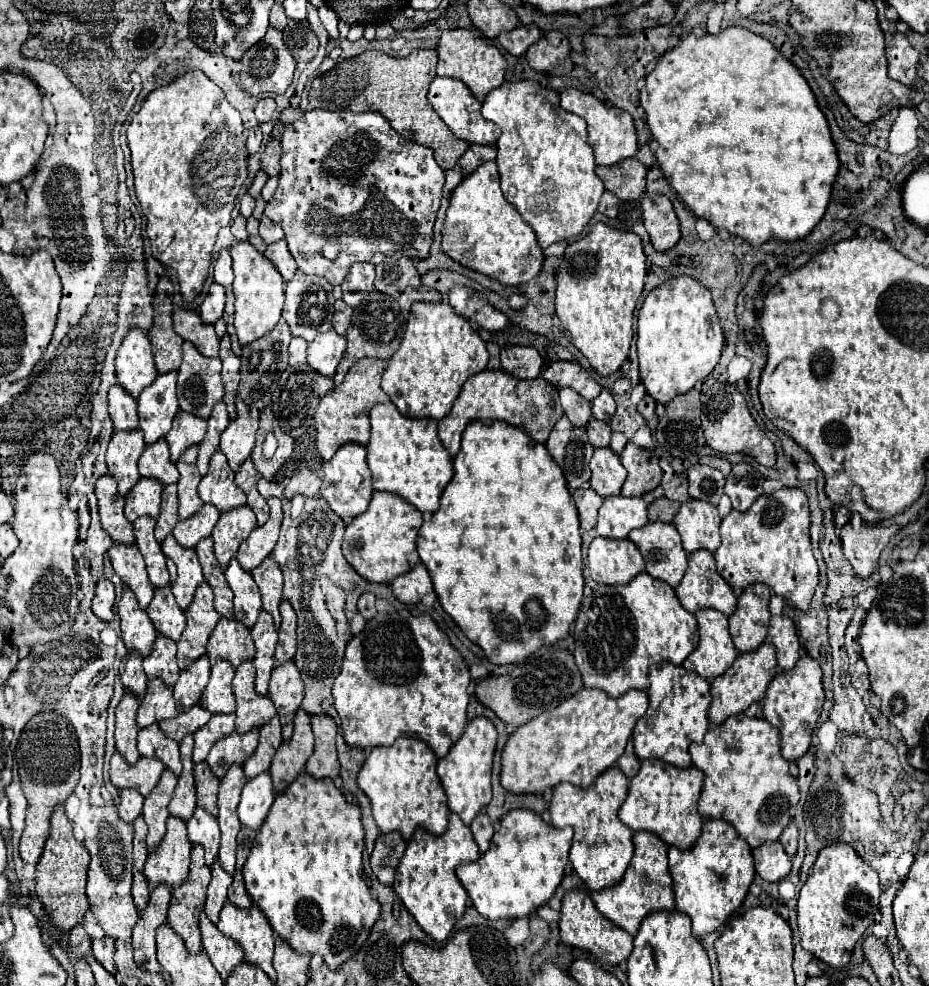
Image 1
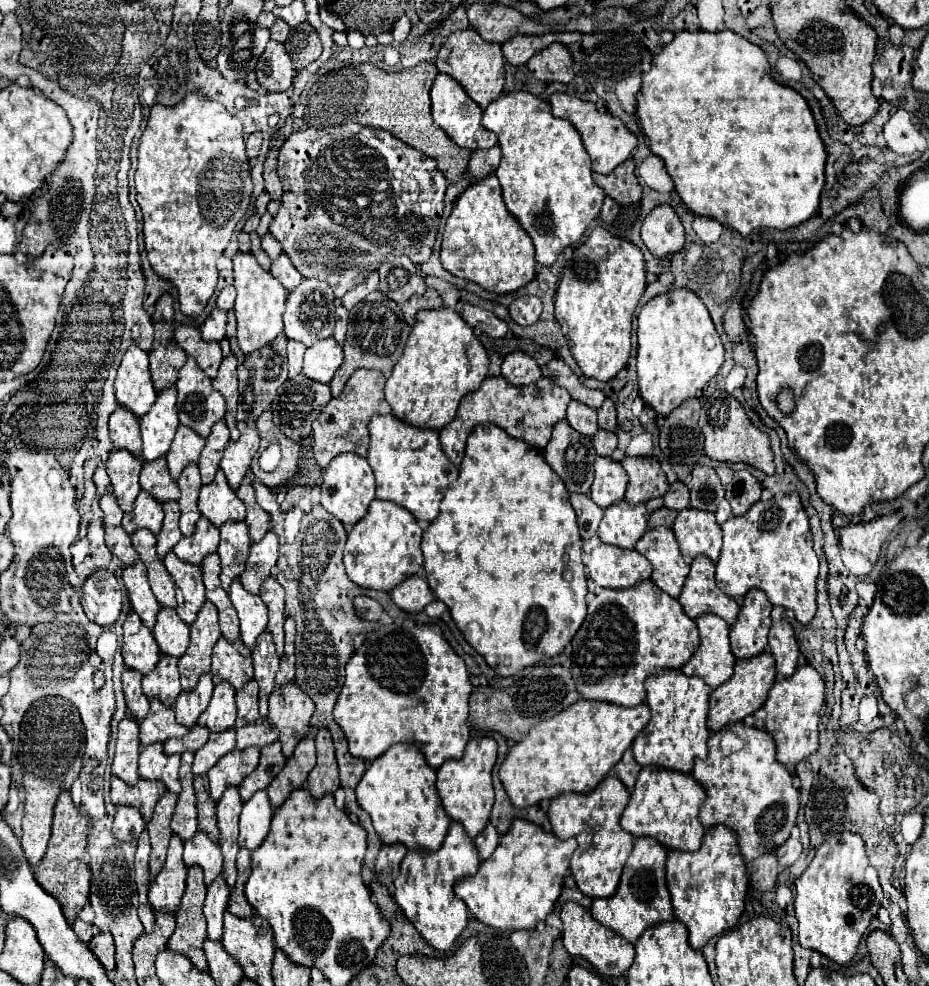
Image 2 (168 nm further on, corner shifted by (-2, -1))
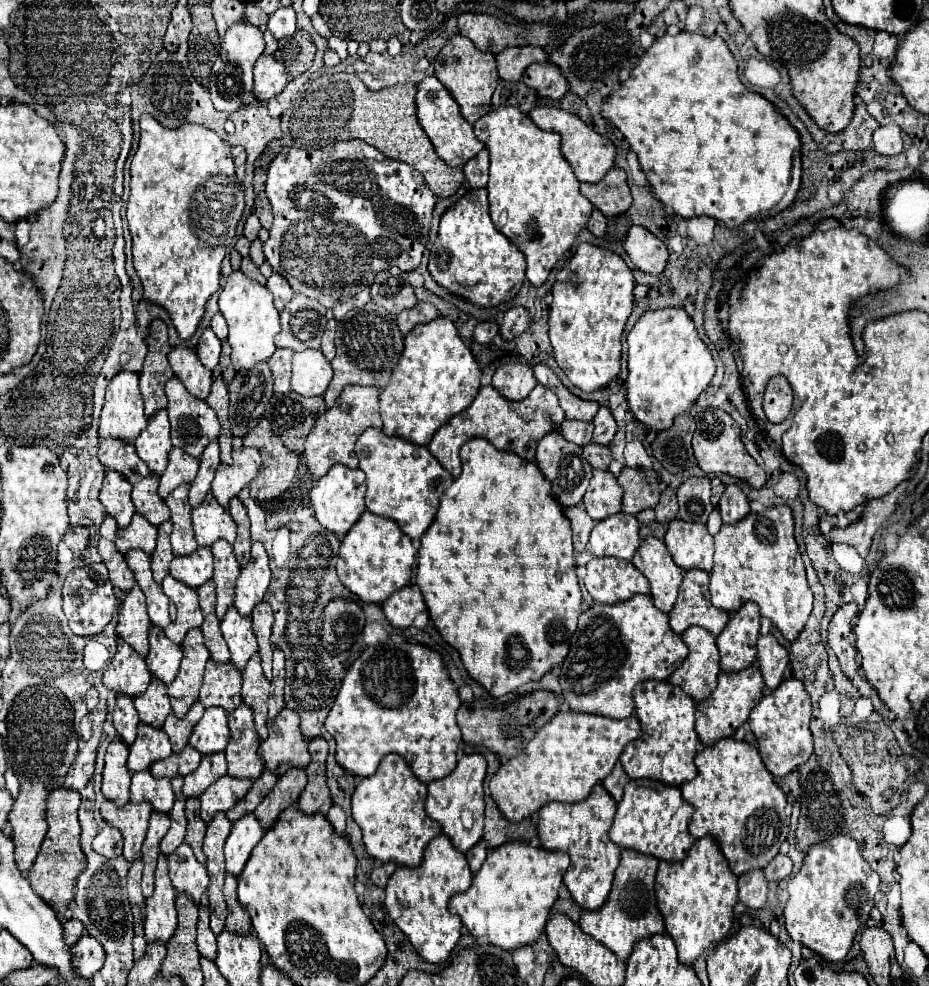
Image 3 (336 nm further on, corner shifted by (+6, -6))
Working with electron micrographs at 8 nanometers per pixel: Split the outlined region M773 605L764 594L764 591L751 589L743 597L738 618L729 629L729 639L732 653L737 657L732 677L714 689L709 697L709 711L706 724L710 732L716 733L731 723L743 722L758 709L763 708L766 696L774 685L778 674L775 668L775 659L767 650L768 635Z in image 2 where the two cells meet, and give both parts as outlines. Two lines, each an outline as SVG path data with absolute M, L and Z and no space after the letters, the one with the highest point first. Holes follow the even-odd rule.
M751 589L743 597L738 618L729 629L732 653L737 659L748 659L767 652L773 605L764 591Z
M768 651L752 658L737 659L732 677L710 693L706 721L708 730L716 733L731 723L743 722L745 717L763 708L766 696L777 678L775 659Z

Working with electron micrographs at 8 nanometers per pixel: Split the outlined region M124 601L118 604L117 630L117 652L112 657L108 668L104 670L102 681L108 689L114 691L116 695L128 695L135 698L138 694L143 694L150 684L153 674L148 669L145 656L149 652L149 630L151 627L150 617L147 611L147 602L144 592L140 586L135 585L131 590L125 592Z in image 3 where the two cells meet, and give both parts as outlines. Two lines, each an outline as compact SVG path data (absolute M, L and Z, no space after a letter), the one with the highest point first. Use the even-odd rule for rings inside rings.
M135 585L125 592L124 601L118 604L117 635L128 642L139 656L145 657L149 652L150 617L147 602L140 586Z
M118 637L117 643L117 652L108 668L104 670L102 681L116 695L122 694L135 698L145 692L153 674L148 669L146 658L139 656L128 642Z

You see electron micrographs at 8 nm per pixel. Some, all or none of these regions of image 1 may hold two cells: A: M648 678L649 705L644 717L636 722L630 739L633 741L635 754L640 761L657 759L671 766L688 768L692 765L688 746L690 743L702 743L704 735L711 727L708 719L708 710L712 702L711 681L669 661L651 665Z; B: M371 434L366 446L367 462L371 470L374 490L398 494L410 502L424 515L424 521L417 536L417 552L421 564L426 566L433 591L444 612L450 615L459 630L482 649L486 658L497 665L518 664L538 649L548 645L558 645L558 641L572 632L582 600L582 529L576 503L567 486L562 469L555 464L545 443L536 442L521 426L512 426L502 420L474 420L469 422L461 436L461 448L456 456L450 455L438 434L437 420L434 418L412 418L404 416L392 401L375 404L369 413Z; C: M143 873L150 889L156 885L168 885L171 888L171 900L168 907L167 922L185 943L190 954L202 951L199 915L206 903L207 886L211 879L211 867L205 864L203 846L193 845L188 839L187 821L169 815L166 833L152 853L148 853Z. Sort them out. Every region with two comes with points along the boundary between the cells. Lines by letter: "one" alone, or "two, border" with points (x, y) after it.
A: one
B: two, border (453, 457), (453, 475), (441, 491), (438, 507), (430, 514), (424, 516)
C: two, border (193, 845), (190, 852), (187, 876), (171, 889)

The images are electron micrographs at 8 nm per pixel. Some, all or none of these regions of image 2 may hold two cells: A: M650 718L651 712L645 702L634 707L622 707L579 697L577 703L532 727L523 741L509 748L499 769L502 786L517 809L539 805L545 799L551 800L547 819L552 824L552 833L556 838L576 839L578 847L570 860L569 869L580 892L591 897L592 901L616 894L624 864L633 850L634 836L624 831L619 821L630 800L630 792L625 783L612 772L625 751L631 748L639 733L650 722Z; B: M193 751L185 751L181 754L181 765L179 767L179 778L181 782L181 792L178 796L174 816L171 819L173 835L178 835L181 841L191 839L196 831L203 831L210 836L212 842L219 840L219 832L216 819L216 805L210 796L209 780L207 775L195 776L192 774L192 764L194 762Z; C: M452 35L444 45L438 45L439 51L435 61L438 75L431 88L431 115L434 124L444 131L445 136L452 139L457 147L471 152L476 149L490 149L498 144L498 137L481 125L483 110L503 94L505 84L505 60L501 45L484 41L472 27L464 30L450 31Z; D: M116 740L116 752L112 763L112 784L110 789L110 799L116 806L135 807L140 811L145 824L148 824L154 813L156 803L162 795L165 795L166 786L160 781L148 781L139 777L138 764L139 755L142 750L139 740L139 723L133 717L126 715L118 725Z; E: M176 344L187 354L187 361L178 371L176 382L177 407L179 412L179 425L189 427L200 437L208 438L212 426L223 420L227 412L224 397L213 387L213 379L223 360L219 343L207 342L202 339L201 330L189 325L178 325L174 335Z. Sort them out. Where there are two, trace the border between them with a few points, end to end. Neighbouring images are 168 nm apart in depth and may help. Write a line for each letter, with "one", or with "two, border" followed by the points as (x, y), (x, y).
A: two, border (611, 773), (589, 792), (564, 792), (551, 800)
B: two, border (195, 776), (192, 779), (192, 788), (195, 797), (197, 828), (199, 830)
C: two, border (438, 72), (449, 74), (482, 110)
D: two, border (112, 776), (117, 776), (130, 785), (133, 785), (140, 777)
E: two, border (187, 356), (190, 356), (201, 370), (212, 379)

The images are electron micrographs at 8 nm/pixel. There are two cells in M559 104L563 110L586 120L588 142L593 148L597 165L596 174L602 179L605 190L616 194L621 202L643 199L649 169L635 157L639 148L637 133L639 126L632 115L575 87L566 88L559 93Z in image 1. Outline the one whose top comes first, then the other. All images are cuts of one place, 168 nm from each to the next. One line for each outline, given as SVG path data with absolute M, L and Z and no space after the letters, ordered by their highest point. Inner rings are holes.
M575 87L566 88L559 93L559 104L563 110L584 118L587 122L588 142L594 151L596 165L613 166L625 158L635 157L638 152L638 124L632 115L605 101L600 101L591 93L582 92Z
M630 157L617 162L613 166L597 165L596 174L602 179L605 190L612 192L623 201L639 201L645 197L648 168L637 157Z

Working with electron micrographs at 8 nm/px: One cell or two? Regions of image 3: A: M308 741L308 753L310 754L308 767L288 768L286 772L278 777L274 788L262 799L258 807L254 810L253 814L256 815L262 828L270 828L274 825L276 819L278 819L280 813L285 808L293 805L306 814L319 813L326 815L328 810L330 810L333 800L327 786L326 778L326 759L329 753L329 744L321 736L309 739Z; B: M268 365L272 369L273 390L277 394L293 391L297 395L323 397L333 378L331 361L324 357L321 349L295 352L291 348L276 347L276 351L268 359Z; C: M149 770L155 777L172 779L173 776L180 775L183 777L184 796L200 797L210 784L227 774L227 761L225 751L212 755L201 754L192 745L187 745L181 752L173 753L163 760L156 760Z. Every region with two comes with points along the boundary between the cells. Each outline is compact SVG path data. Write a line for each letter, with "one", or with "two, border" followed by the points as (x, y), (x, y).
A: two, border (305, 767), (306, 782), (296, 800), (296, 805)
B: two, border (295, 352), (292, 355), (291, 362), (291, 390)
C: two, border (203, 754), (197, 766), (182, 776)

